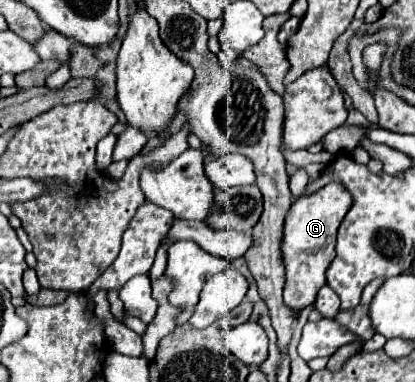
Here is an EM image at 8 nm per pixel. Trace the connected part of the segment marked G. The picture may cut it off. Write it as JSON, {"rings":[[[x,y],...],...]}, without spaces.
{"rings":[[[329,183],[313,195],[301,195],[289,209],[283,225],[281,257],[285,265],[285,289],[283,301],[299,313],[307,305],[315,303],[315,295],[325,285],[325,271],[335,257],[337,229],[351,207],[351,195],[341,183]]]}

